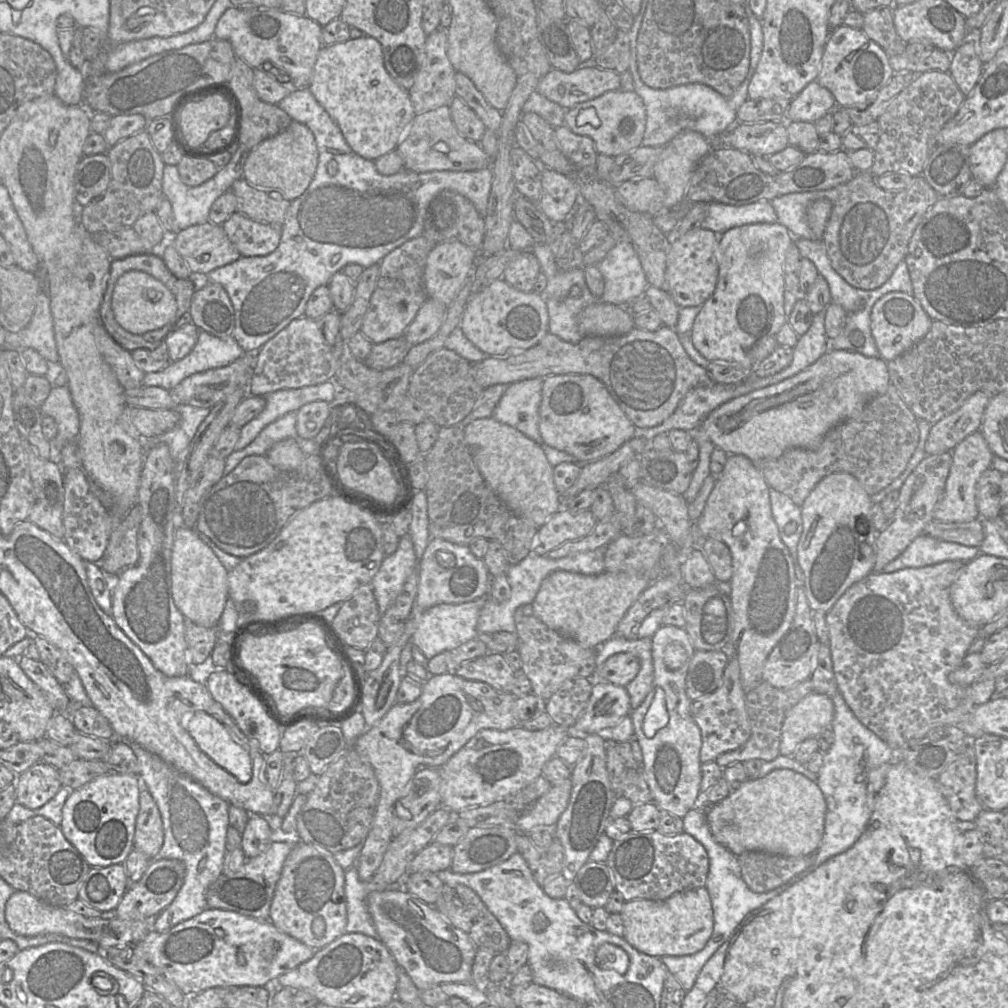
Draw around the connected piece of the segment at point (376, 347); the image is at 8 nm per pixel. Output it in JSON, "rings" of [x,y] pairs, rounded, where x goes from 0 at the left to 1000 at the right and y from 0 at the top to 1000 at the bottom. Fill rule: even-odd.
{"rings":[[[401,333],[376,341],[370,341],[361,361],[371,367],[380,368],[400,359],[409,342]]]}

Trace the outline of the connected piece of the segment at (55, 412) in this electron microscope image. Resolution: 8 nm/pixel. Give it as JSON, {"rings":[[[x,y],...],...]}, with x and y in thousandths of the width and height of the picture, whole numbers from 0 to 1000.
{"rings":[[[53,382],[46,397],[41,402],[43,412],[48,412],[57,421],[57,432],[53,437],[50,456],[60,460],[60,449],[67,438],[76,438],[78,434],[78,412],[66,383]]]}

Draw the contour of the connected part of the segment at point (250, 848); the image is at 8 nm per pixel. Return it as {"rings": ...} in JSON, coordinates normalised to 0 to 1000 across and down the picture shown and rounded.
{"rings":[[[248,808],[242,824],[239,826],[240,839],[245,851],[252,851],[262,845],[269,836],[271,815],[257,808]]]}

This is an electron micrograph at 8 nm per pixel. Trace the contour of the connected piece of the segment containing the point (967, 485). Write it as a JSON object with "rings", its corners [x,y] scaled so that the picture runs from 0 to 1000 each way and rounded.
{"rings":[[[967,428],[949,440],[943,448],[944,457],[936,492],[926,516],[935,518],[962,518],[972,514],[968,500],[968,482],[973,470],[983,463],[985,449],[972,428]]]}

